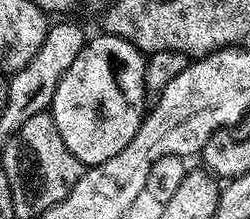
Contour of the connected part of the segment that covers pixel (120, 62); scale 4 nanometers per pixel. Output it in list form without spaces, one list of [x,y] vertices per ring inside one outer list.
[[[98,34],[84,43],[81,54],[65,72],[49,109],[65,146],[84,166],[121,154],[137,134],[145,115],[145,56],[116,36]]]

